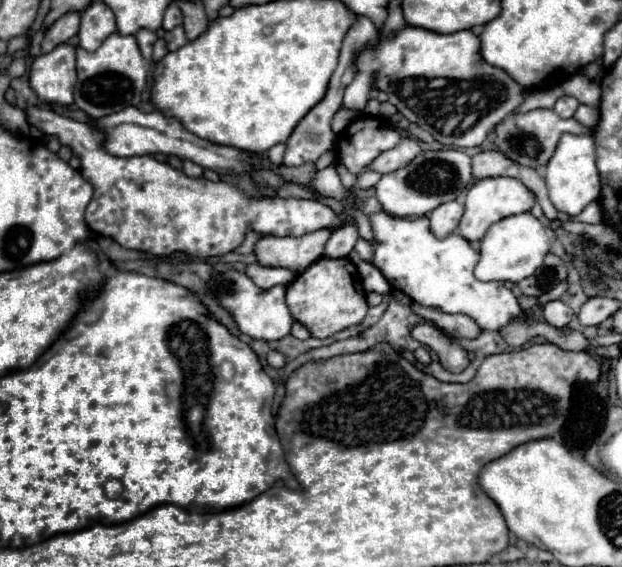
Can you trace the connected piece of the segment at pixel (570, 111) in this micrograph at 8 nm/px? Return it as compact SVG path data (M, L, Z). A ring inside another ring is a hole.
M561 96L557 102L555 102L555 112L557 112L557 116L561 116L561 118L571 118L573 114L575 114L575 110L577 110L577 106L579 106L579 102L575 100L575 98L571 98L571 96Z

